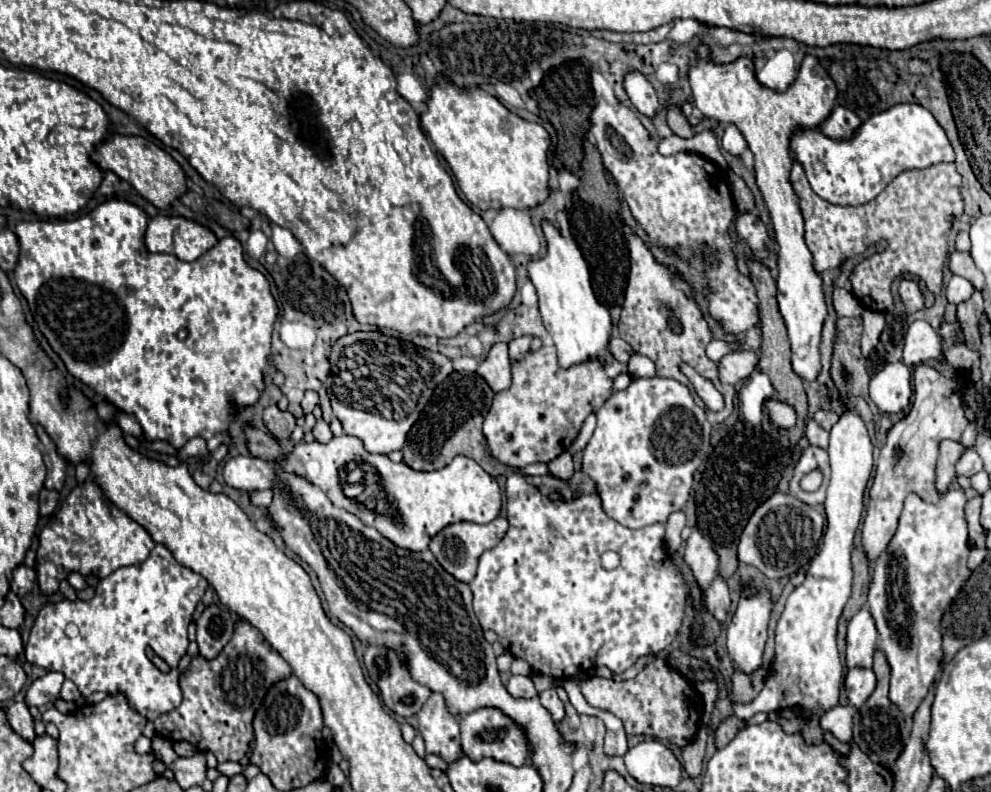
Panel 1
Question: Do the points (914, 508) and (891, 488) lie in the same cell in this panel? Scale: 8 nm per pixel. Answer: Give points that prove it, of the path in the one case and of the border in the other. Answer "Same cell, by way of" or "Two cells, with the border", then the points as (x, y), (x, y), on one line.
Two cells, with the border (883, 553), (888, 548), (888, 543), (891, 543), (897, 531), (906, 497), (913, 493), (918, 494), (925, 502), (937, 503), (940, 495)

